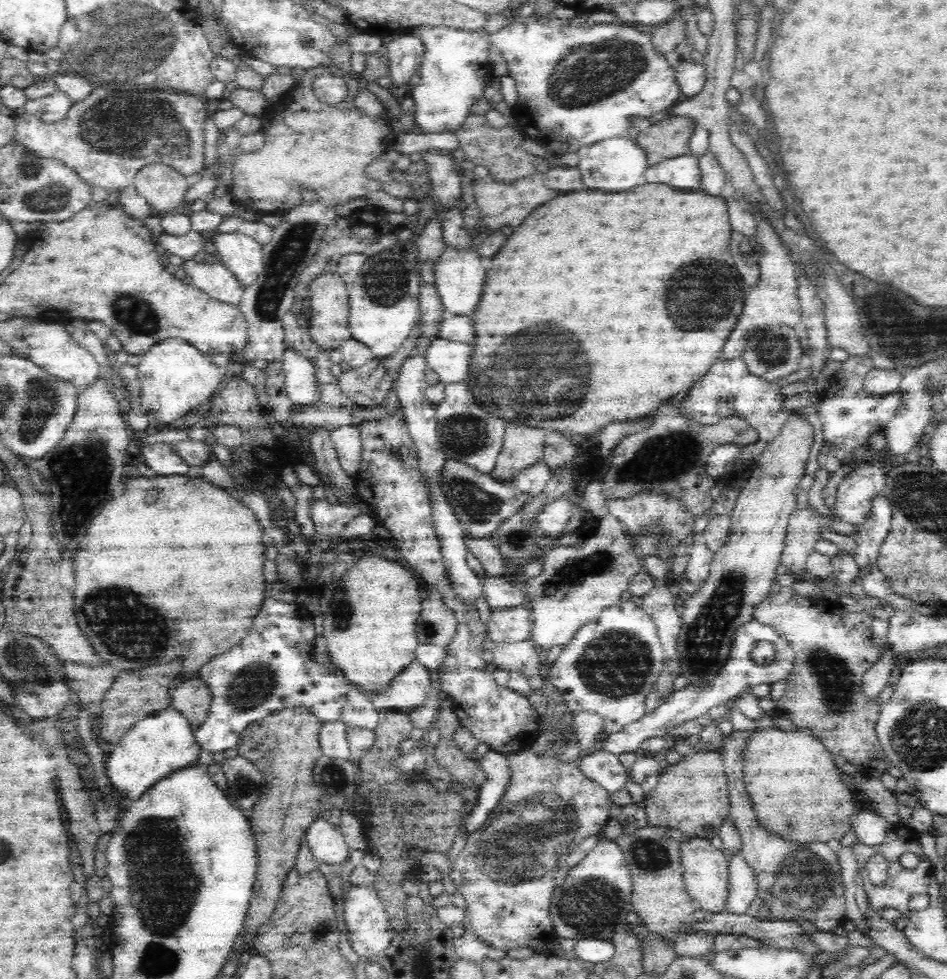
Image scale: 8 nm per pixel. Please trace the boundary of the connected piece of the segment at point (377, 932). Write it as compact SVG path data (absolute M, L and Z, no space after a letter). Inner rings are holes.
M352 885L345 896L343 915L347 926L347 935L356 954L366 961L376 961L379 954L389 947L394 932L383 902L376 890L371 886Z

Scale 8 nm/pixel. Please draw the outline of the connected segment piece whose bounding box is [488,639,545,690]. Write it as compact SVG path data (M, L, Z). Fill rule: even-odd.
M528 639L515 643L496 643L488 652L493 668L506 672L523 672L533 690L544 686L545 678L540 674L540 653Z

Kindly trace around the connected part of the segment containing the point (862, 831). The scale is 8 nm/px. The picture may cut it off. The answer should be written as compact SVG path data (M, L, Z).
M871 807L858 810L852 819L851 828L854 829L857 841L866 846L880 844L893 829L889 823L879 816Z

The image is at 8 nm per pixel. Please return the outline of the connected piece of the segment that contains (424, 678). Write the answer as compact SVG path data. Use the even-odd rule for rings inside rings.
M415 658L392 678L386 689L372 691L367 696L377 712L390 709L408 715L428 698L431 685L430 671Z

